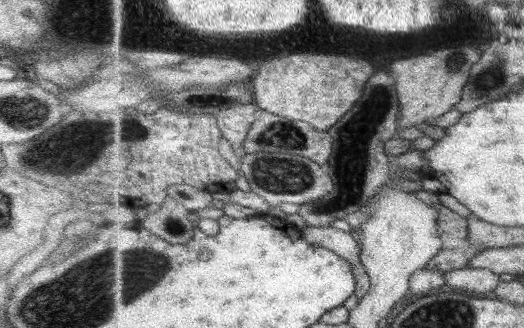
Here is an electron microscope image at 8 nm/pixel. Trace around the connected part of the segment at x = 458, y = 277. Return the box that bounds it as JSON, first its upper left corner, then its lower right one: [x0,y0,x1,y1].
[444,268,501,297]

